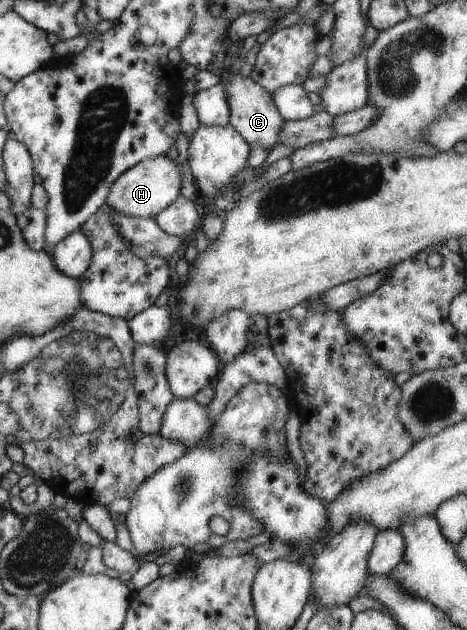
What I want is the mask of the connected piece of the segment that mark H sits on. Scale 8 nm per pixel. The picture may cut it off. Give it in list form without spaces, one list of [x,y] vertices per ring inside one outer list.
[[[165,155],[142,159],[118,175],[109,187],[104,201],[114,212],[131,217],[152,218],[179,195],[180,168],[175,160],[170,160]]]

